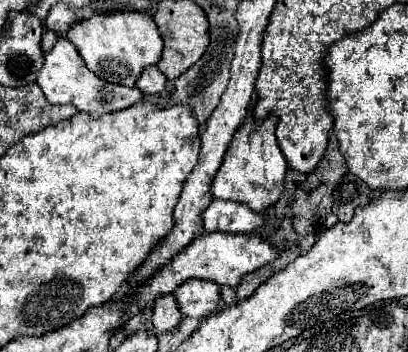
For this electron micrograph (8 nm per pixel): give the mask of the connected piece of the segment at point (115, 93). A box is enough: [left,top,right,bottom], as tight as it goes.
[36,38,142,118]

